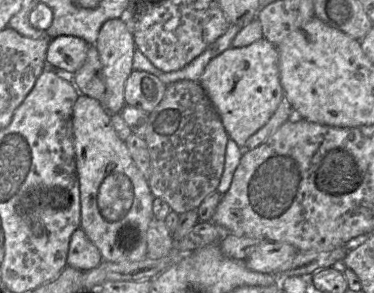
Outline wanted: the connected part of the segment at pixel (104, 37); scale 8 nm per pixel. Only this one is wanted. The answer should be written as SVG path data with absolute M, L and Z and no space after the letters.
M120 18L107 20L100 28L95 47L102 63L106 85L105 94L102 101L99 102L109 114L120 113L125 106L125 83L133 71L132 63L135 43L130 24Z

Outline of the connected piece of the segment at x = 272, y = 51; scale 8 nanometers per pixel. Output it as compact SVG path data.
M264 38L246 47L230 47L206 65L199 84L219 114L228 137L244 149L247 139L269 121L284 95L277 47Z

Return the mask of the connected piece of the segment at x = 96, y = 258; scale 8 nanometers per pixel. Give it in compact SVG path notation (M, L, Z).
M79 227L70 239L67 266L80 271L96 268L103 261L99 249L89 240Z

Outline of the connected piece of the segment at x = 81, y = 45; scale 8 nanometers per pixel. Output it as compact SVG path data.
M58 36L49 42L46 64L74 74L84 64L89 44L78 37Z

